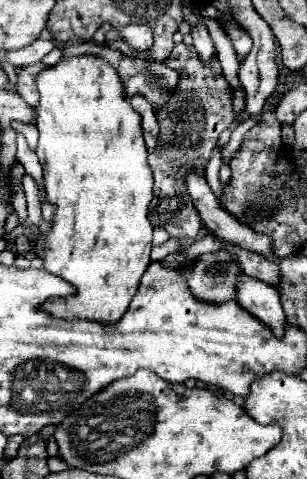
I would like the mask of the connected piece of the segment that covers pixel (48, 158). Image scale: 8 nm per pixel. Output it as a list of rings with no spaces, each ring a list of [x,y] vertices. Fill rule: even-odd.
[[[90,54],[64,56],[54,66],[44,68],[36,76],[36,86],[40,92],[40,102],[36,106],[36,126],[40,132],[40,140],[36,146],[36,154],[38,154],[40,164],[44,168],[48,200],[52,204],[56,204],[56,216],[52,222],[52,230],[48,234],[42,234],[34,242],[34,250],[36,250],[36,256],[46,260],[44,270],[62,276],[64,280],[72,282],[78,288],[78,292],[74,296],[48,300],[46,310],[52,312],[54,316],[60,316],[60,318],[86,318],[86,320],[96,320],[96,322],[104,322],[104,324],[114,324],[128,310],[130,300],[140,286],[140,278],[150,264],[150,250],[152,250],[152,224],[148,222],[148,204],[152,200],[152,170],[146,162],[148,152],[146,152],[144,138],[142,138],[142,118],[138,116],[138,112],[134,112],[134,108],[130,108],[130,104],[126,104],[126,92],[124,92],[124,84],[122,84],[122,78],[118,76],[118,72],[114,72],[114,68],[110,68],[110,64],[106,64],[106,60],[102,60],[100,56],[90,56]]]

